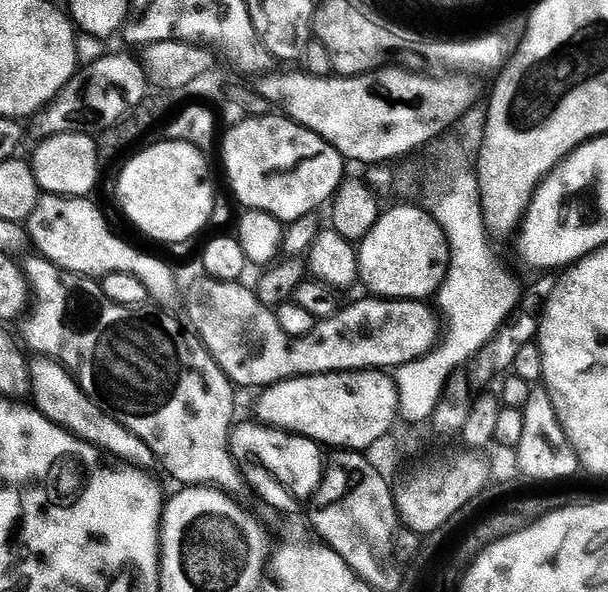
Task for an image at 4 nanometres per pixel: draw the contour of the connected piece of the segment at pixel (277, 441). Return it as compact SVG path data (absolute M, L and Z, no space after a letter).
M257 422L252 424L236 423L231 430L231 451L234 457L245 457L256 460L300 502L307 499L319 488L323 480L323 460L319 457L320 445L308 436L296 436L282 428L269 428Z

